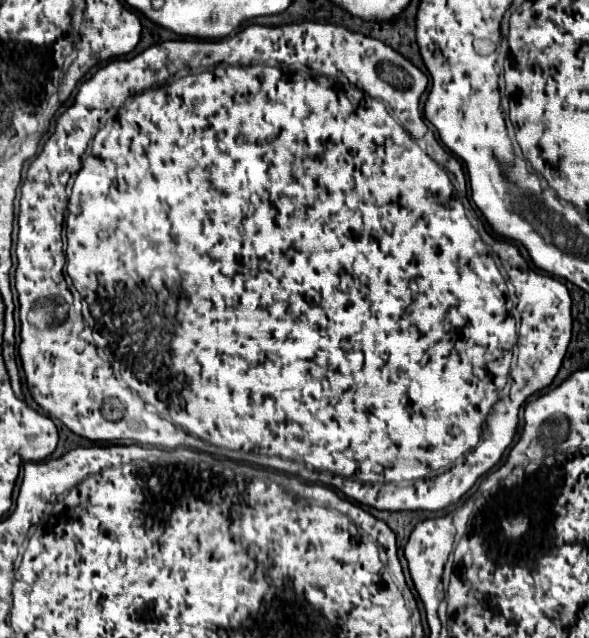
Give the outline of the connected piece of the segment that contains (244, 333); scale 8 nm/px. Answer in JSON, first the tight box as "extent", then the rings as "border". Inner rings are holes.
{"extent":[16,22,572,512],"border":[[[318,22],[279,26],[251,24],[224,40],[168,40],[146,48],[130,60],[112,60],[100,68],[80,86],[74,104],[56,120],[54,134],[34,158],[26,172],[26,180],[22,182],[18,214],[20,232],[16,244],[16,290],[22,322],[19,355],[34,402],[44,412],[66,424],[74,434],[94,442],[132,442],[136,436],[138,444],[144,446],[166,450],[186,446],[238,462],[244,462],[244,454],[250,453],[250,460],[256,464],[324,486],[332,486],[336,480],[354,478],[364,484],[344,484],[348,498],[376,510],[434,512],[458,502],[480,476],[500,462],[504,450],[512,444],[518,428],[520,406],[530,396],[550,386],[558,374],[570,344],[572,316],[568,288],[560,280],[528,268],[526,258],[514,244],[496,240],[488,252],[488,246],[468,222],[464,212],[462,202],[468,202],[466,176],[458,158],[454,154],[438,156],[438,160],[442,160],[438,166],[438,162],[420,148],[420,144],[430,146],[432,150],[440,148],[420,112],[420,96],[426,88],[426,74],[384,42],[342,26]],[[90,140],[92,152],[84,158],[84,162],[80,162]],[[72,174],[76,174],[76,180],[68,200],[64,190]],[[66,202],[68,274],[82,296],[84,324],[82,316],[74,310],[72,294],[62,274],[66,264],[62,248]],[[506,280],[516,286],[517,309],[522,316],[518,336],[514,316],[508,308],[510,298]],[[168,324],[172,332],[170,382],[168,356],[158,356],[168,354]],[[84,326],[90,330],[92,342],[82,338]],[[516,344],[518,362],[512,372],[512,386],[506,396],[498,398],[500,390],[508,382],[512,348]]]}

